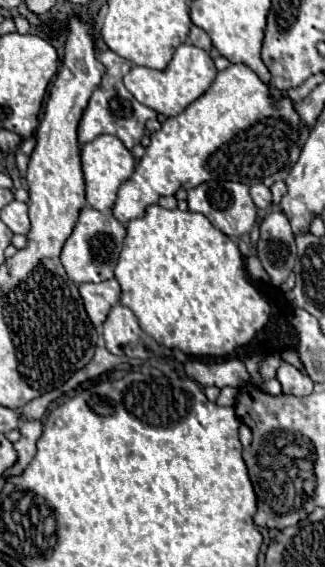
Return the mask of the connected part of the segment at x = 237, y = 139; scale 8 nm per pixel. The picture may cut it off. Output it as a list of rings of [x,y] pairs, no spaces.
[[[231,64],[229,68],[221,70],[201,98],[189,104],[179,116],[167,118],[161,124],[161,130],[151,134],[151,144],[145,150],[145,156],[139,160],[131,182],[127,180],[119,188],[113,216],[127,224],[129,220],[143,216],[145,206],[157,204],[159,196],[173,196],[179,188],[191,190],[207,180],[231,180],[247,186],[253,186],[255,182],[271,186],[273,180],[285,180],[301,154],[301,118],[289,96],[273,98],[269,90],[271,84],[263,82],[247,64]]]

